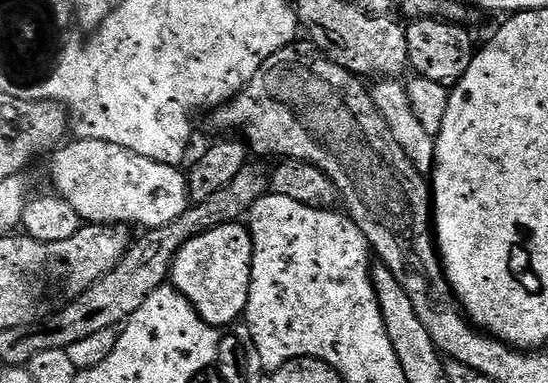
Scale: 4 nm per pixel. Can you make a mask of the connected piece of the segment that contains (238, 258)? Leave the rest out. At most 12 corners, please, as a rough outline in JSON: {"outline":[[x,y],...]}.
{"outline":[[215,227],[173,260],[171,284],[207,325],[242,320],[253,240]]}

